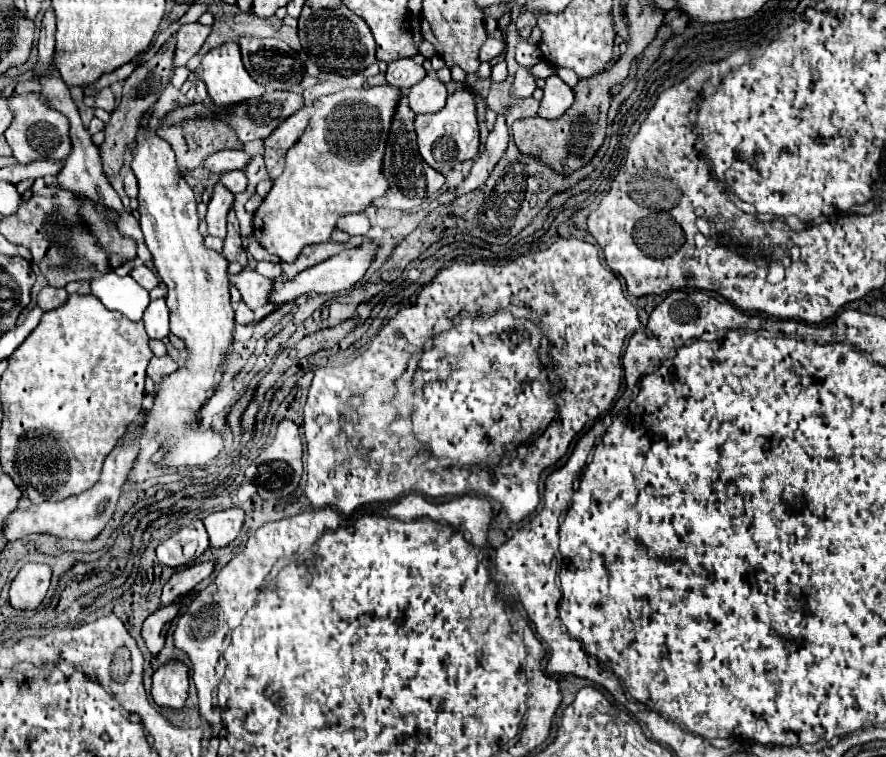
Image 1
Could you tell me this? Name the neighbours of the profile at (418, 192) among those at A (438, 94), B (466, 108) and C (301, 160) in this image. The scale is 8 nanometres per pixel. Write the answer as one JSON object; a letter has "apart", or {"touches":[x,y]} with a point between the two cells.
{"A":{"touches":[409,105]},"B":{"touches":[419,151]},"C":{"touches":[384,150]}}

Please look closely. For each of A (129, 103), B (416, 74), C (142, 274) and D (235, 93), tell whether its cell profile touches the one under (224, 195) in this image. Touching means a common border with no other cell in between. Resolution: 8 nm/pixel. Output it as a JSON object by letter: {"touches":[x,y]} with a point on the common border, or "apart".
{"A":"apart","B":"apart","C":"apart","D":"apart"}

